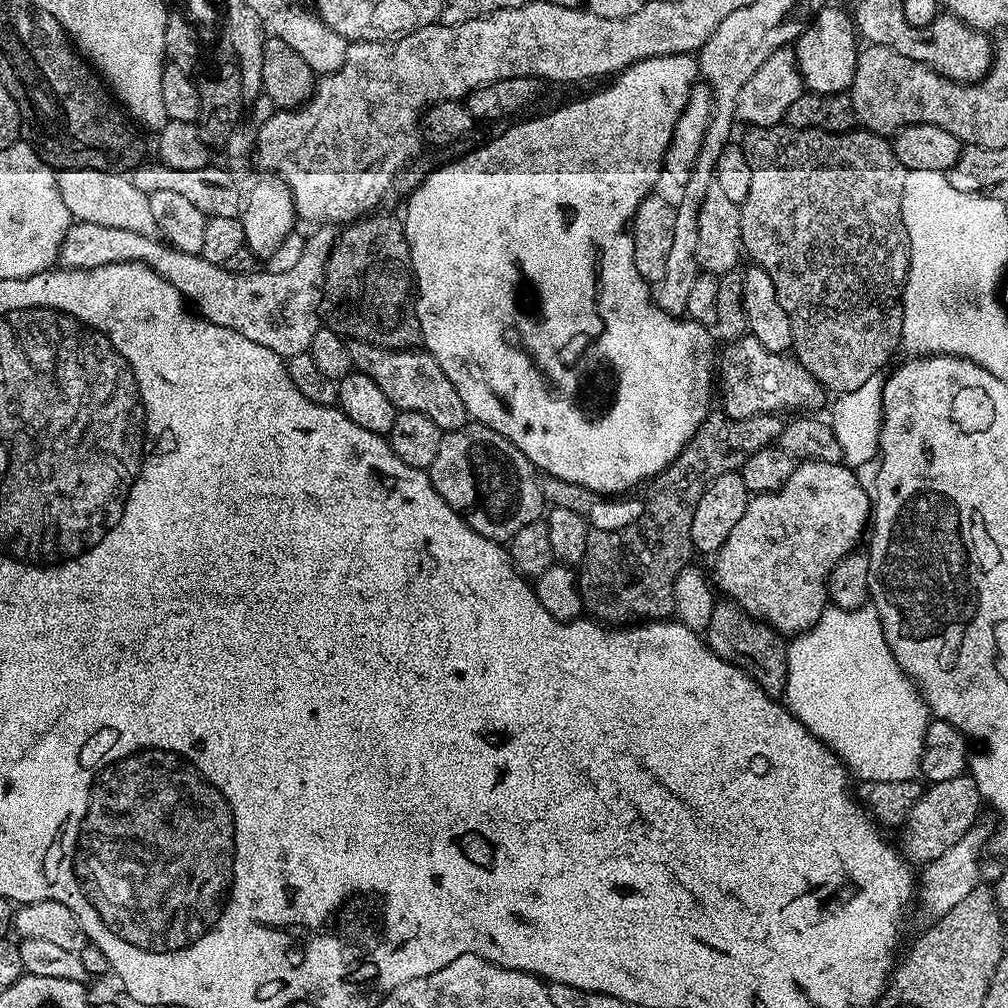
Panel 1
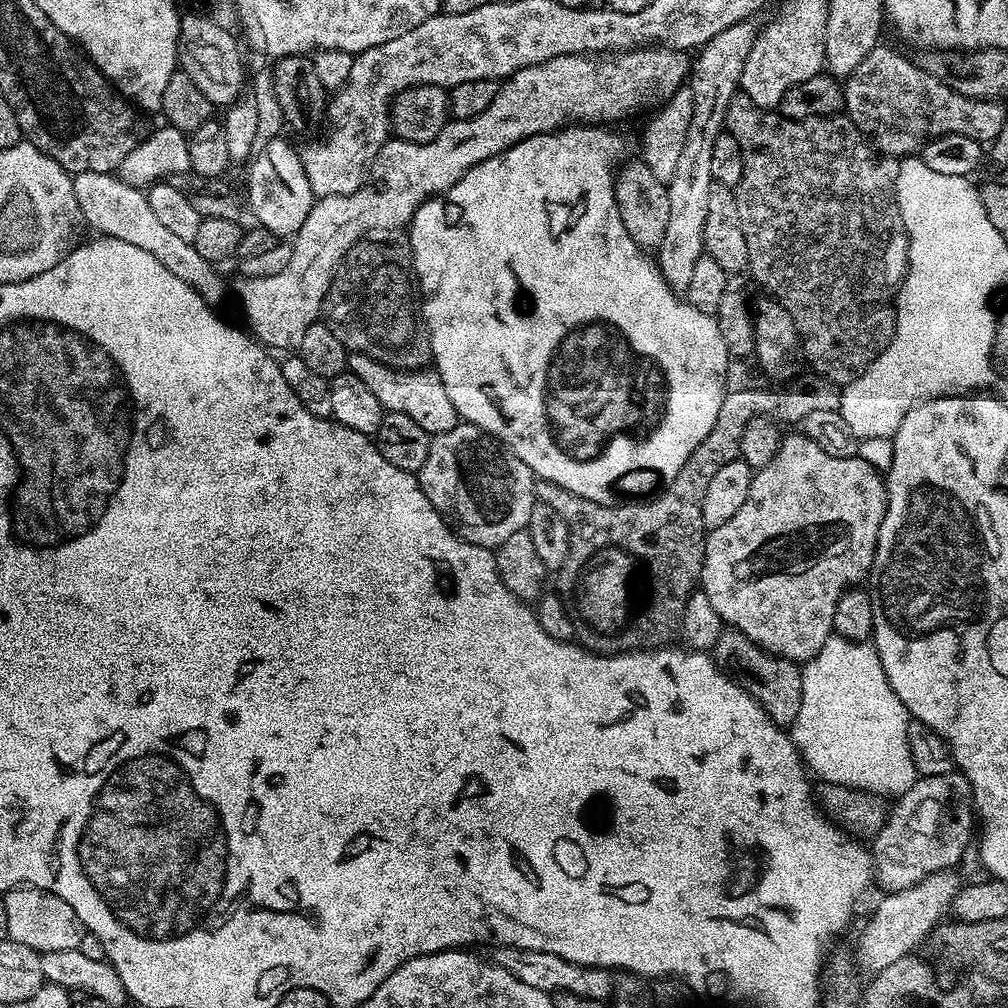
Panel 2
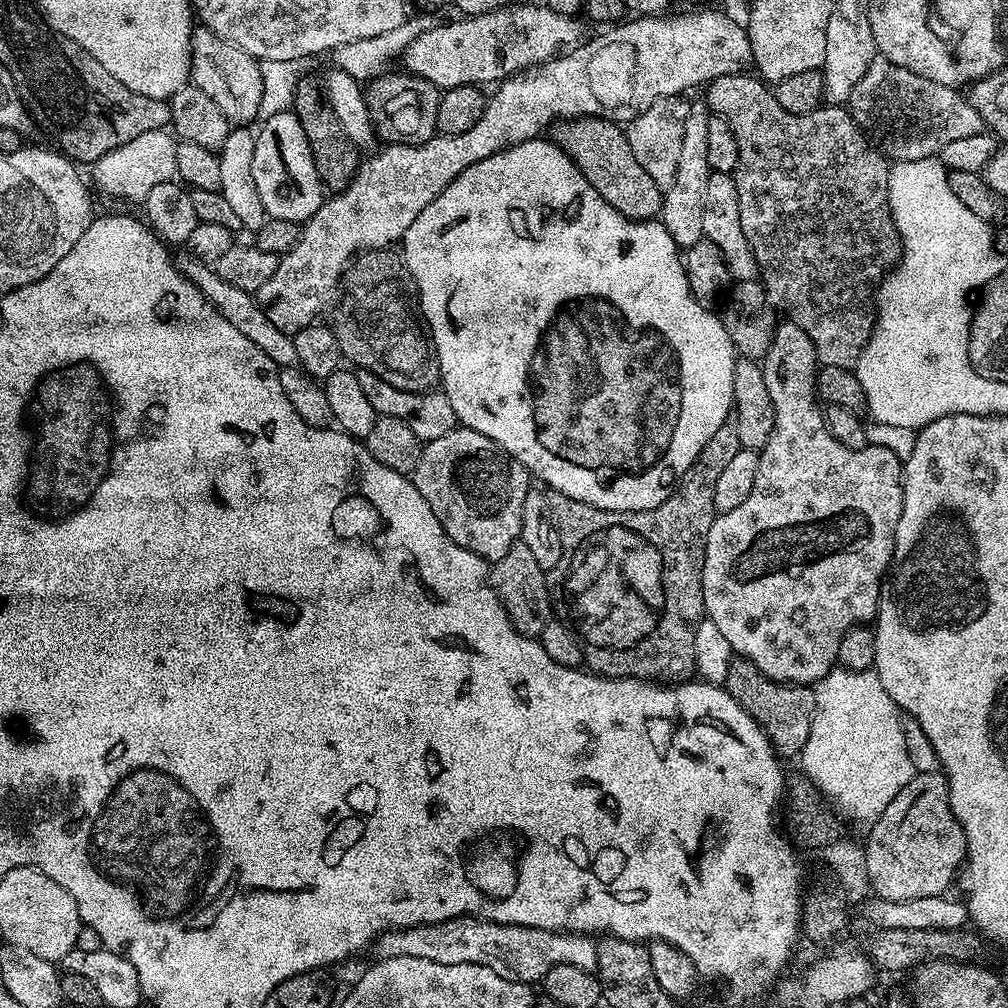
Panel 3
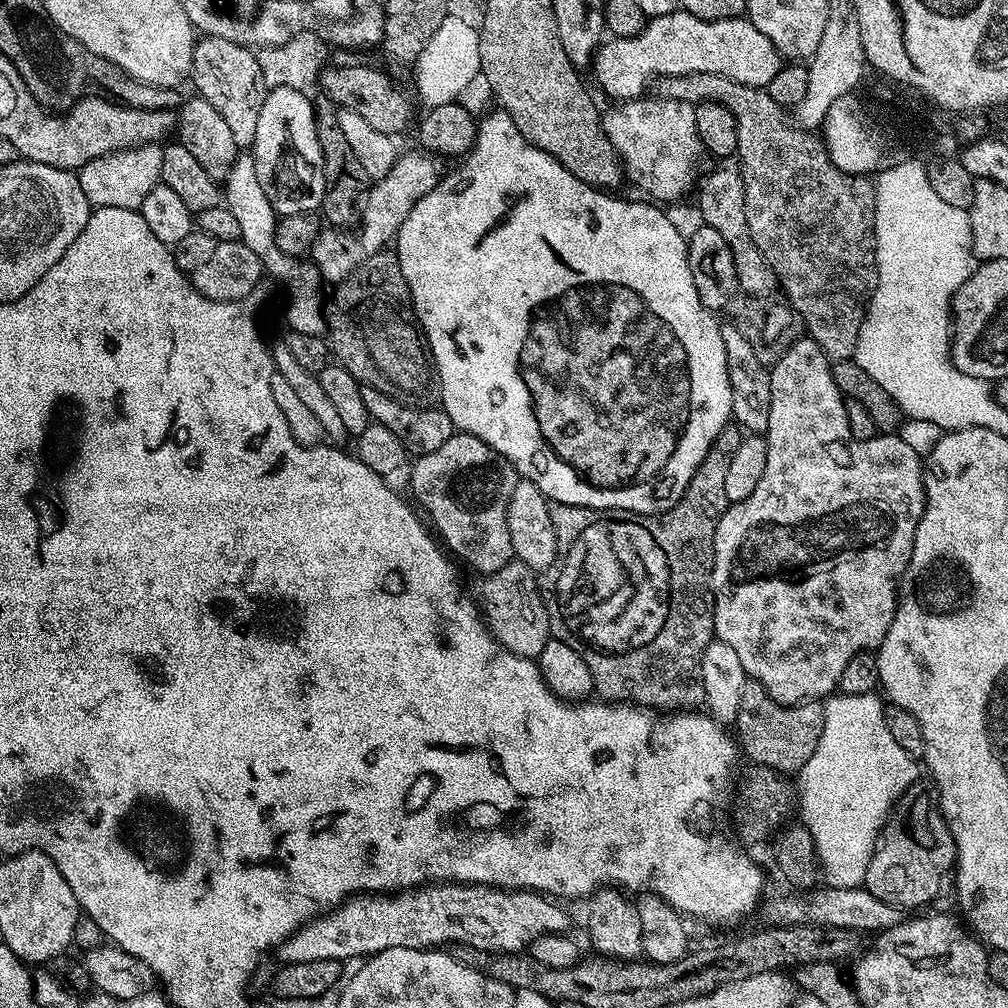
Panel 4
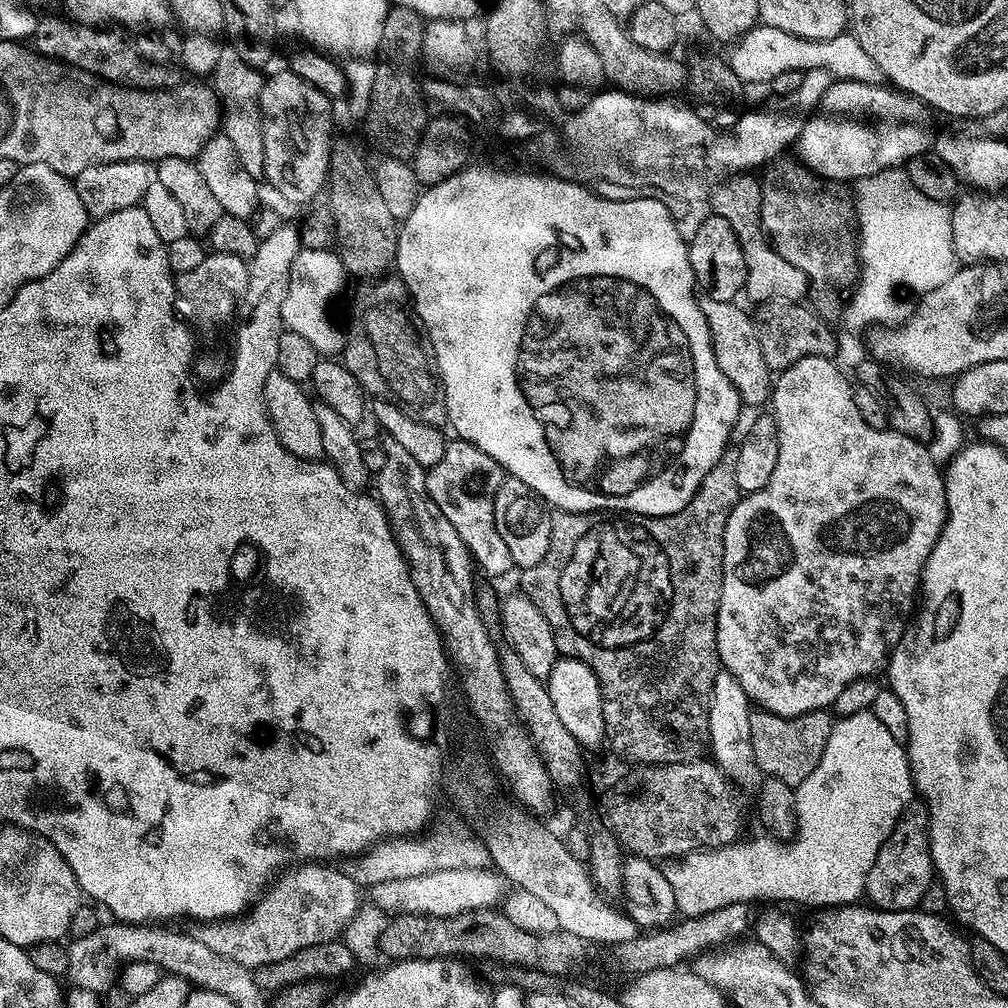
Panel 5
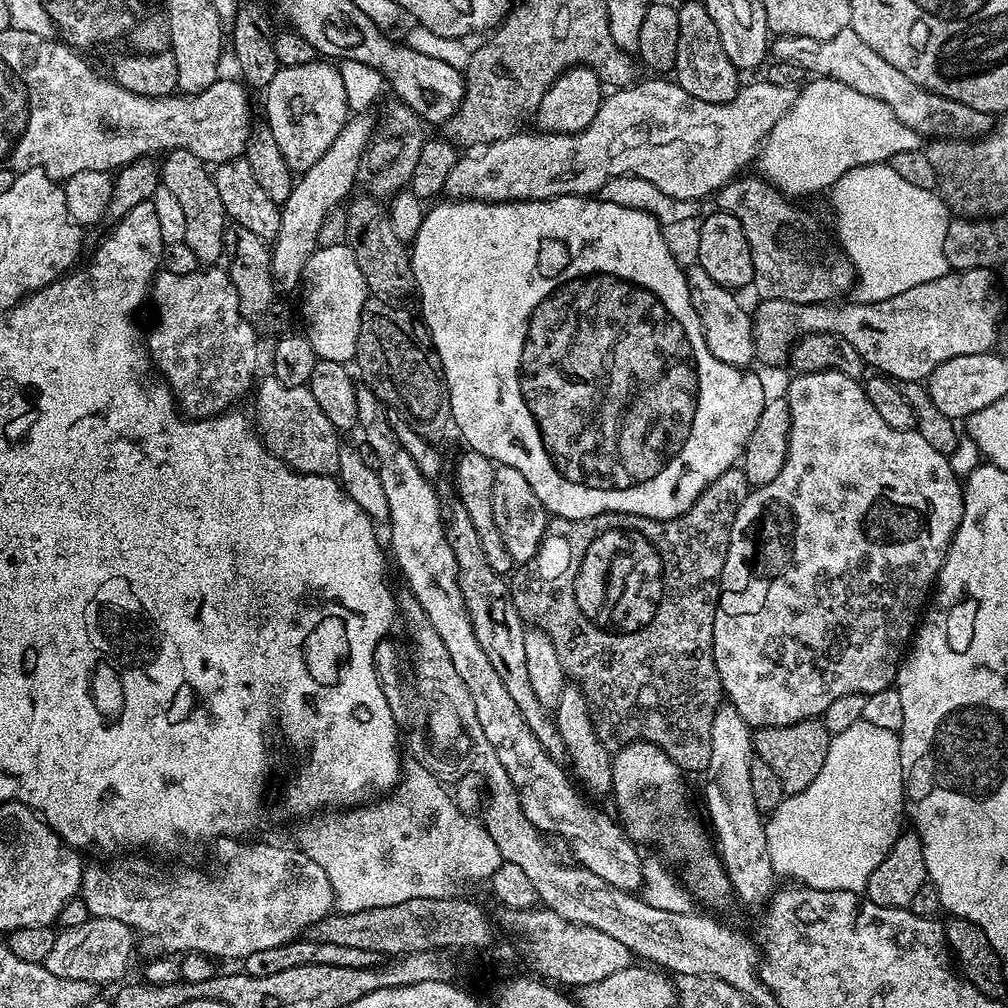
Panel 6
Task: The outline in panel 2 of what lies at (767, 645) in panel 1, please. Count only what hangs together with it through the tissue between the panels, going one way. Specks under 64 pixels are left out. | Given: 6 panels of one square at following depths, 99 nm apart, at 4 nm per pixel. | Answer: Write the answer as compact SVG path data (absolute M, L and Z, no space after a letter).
M725 627L714 649L714 659L723 671L741 684L766 710L775 724L790 726L798 718L798 706L802 706L802 668L795 660L787 660L760 648L746 634L735 628Z

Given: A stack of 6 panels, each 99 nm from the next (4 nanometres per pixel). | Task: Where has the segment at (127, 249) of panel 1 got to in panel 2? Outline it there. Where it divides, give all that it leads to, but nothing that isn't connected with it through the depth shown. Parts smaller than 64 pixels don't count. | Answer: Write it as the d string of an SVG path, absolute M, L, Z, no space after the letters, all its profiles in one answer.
M663 46L630 48L626 52L611 54L559 56L541 64L526 66L515 72L513 76L507 77L500 84L494 102L490 102L490 106L486 106L482 114L465 120L449 119L448 124L442 126L438 138L430 142L415 144L409 140L390 138L376 156L374 165L376 188L365 186L354 194L319 197L291 241L292 253L290 262L286 262L286 267L278 270L278 274L270 278L244 276L237 282L236 296L240 299L241 310L244 311L243 323L247 331L265 348L275 350L277 353L288 354L299 349L308 327L321 319L324 298L332 285L332 276L336 273L336 267L355 244L377 234L396 234L399 233L396 232L399 228L407 229L412 223L414 214L427 200L454 186L454 182L458 182L462 174L478 166L478 162L486 158L494 158L510 146L543 132L555 132L558 128L575 126L581 122L600 126L605 122L612 122L608 120L622 120L631 112L646 107L655 96L660 96L659 98L671 96L685 83L689 72L689 53Z

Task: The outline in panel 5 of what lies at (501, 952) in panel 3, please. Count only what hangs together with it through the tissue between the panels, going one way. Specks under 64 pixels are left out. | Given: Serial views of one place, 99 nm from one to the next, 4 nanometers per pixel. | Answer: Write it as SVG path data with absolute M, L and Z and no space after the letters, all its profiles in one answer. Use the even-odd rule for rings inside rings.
M309 862L301 866L293 866L276 877L268 885L263 896L239 918L219 922L204 922L199 925L198 935L210 950L217 954L226 954L226 958L234 958L242 966L254 969L266 966L270 962L282 962L282 958L290 958L306 946L318 946L327 940L335 940L343 933L347 924L361 911L361 885L347 872L339 872L336 866L325 866L320 862ZM491 869L438 871L434 874L422 875L418 878L405 880L391 880L390 882L375 885L371 889L372 896L381 913L394 912L397 917L402 916L457 916L463 912L481 912L484 908L495 909L503 905L510 892L510 885L499 872Z

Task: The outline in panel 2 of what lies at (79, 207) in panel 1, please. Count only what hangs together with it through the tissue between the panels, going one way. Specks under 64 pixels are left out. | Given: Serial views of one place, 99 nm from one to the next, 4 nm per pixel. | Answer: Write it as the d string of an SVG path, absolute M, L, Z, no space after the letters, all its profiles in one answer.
M78 172L72 176L72 185L74 186L74 198L78 198L78 206L82 210L82 218L89 229L93 228L93 233L109 236L110 238L122 238L122 242L130 242L130 246L139 246L141 250L154 254L174 278L182 278L186 286L190 286L200 295L200 299L206 301L209 306L216 306L216 303L224 296L224 280L220 277L220 272L215 263L202 254L190 240L186 238L177 238L167 226L162 226L162 221L154 214L150 206L147 195L137 185L128 184L125 180L120 179L119 175L110 172Z

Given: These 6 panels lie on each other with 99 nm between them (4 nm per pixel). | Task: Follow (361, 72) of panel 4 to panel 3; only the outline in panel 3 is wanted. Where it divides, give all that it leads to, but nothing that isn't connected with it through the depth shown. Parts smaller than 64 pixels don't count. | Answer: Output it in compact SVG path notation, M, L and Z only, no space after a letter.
M407 71L392 72L389 76L380 74L367 85L366 99L368 113L372 125L376 127L376 135L385 145L389 144L425 144L431 136L437 135L436 122L438 120L438 106L442 95L441 89L435 88L428 80Z

